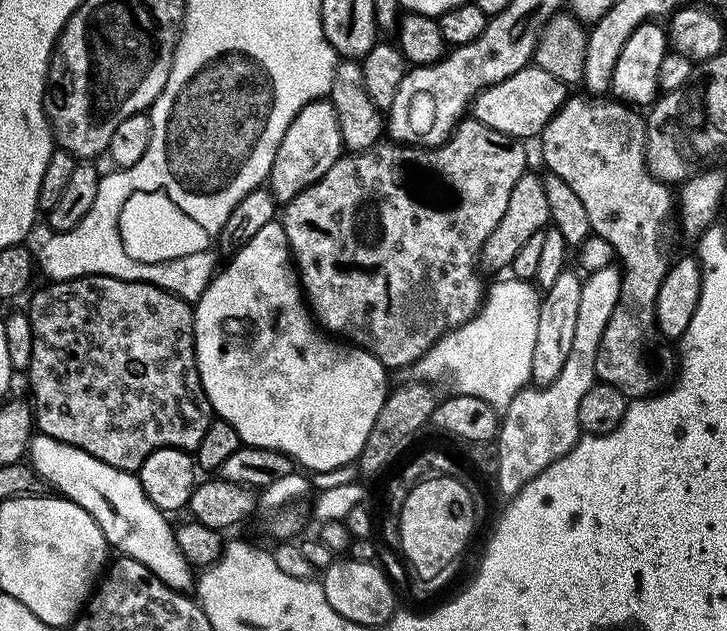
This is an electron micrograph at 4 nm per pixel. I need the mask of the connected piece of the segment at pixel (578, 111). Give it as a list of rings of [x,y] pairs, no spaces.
[[[587,95],[569,97],[559,114],[553,118],[539,139],[542,158],[546,170],[568,184],[578,195],[588,213],[592,228],[592,236],[604,240],[609,249],[612,248],[624,259],[622,263],[623,282],[618,306],[614,306],[611,324],[644,324],[649,341],[661,339],[656,325],[656,307],[658,294],[670,268],[673,258],[668,257],[664,249],[668,226],[666,221],[674,212],[676,200],[667,185],[656,180],[649,172],[647,162],[648,128],[645,117],[633,107],[616,100],[593,100]]]

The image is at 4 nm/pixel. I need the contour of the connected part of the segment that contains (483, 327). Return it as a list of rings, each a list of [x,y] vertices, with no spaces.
[[[504,279],[508,280],[487,289],[474,319],[445,334],[416,363],[417,381],[432,386],[449,384],[453,393],[482,398],[482,402],[497,410],[507,410],[510,402],[532,384],[542,296],[529,281]]]

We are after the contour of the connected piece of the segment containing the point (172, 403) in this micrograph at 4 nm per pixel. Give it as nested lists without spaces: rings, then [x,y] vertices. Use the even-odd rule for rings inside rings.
[[[87,276],[77,280],[62,280],[47,285],[26,308],[33,330],[33,360],[26,371],[26,378],[32,383],[31,403],[35,411],[35,427],[39,435],[49,436],[66,446],[74,446],[78,450],[86,450],[98,462],[106,462],[106,466],[114,466],[114,470],[122,470],[133,474],[155,451],[163,448],[177,448],[180,451],[195,453],[202,446],[202,438],[206,438],[206,430],[210,430],[214,419],[212,403],[208,401],[206,390],[202,386],[202,378],[198,370],[196,357],[196,314],[193,305],[175,292],[167,292],[153,284],[131,284],[118,278],[105,276]]]

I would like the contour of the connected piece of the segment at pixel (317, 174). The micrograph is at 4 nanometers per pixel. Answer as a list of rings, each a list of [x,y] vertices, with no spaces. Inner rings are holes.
[[[327,99],[316,100],[294,122],[290,122],[290,130],[286,130],[286,138],[282,138],[282,146],[278,146],[278,154],[274,158],[272,175],[270,177],[270,191],[277,205],[287,206],[302,190],[310,190],[345,155],[346,149],[342,142],[342,130],[338,126],[338,114],[334,106]]]

